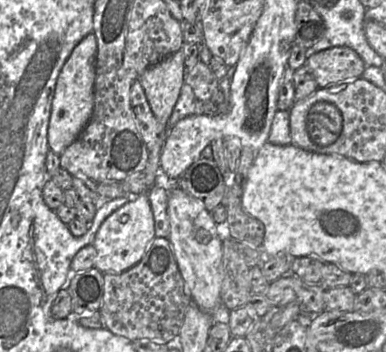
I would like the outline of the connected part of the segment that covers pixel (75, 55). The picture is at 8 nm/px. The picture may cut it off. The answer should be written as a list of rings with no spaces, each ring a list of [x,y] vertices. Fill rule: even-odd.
[[[91,32],[76,45],[58,76],[48,127],[48,146],[57,155],[76,140],[92,116],[96,55],[97,40]]]

